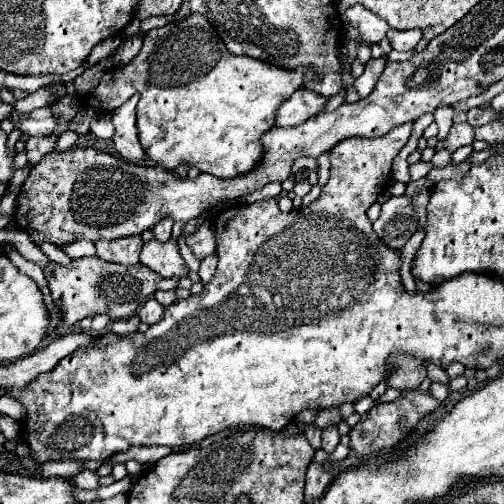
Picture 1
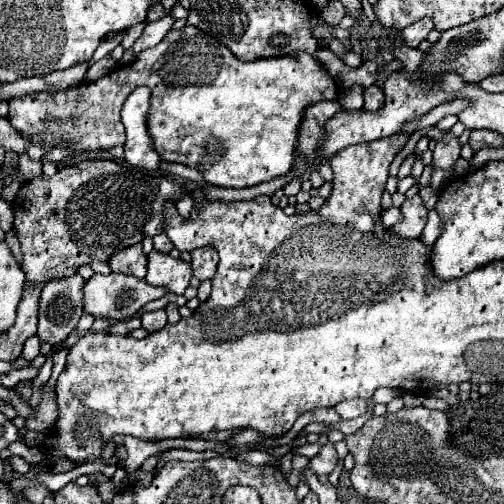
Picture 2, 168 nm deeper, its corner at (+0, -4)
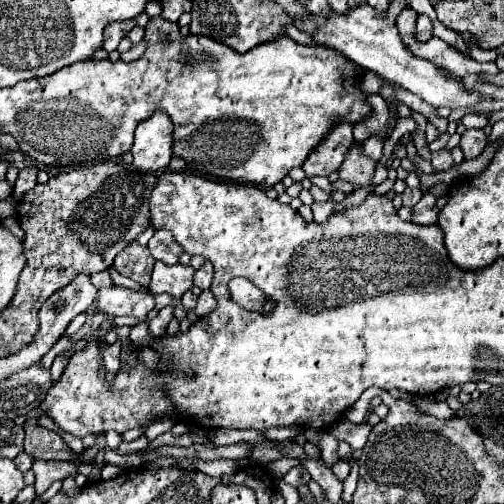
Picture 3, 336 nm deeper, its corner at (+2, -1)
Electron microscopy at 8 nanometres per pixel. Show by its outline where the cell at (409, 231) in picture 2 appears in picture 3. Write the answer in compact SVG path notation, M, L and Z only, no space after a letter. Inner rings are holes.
M424 193L418 205L412 209L412 223L416 225L434 225L438 221L440 209L436 207L436 197L432 193Z

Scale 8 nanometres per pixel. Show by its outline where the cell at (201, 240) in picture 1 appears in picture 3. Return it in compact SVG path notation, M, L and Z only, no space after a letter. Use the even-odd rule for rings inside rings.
M206 263L202 269L196 271L194 285L204 291L204 289L210 289L210 283L212 283L212 263Z

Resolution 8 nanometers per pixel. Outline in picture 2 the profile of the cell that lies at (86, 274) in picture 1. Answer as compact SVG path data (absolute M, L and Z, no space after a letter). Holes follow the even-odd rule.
M112 272L108 276L94 274L90 280L84 282L82 292L84 292L84 312L86 314L92 314L94 318L126 320L126 318L136 316L146 302L166 296L168 290L160 288L160 286L152 286L146 280L140 280L140 278L134 278L134 276L124 276L120 272Z

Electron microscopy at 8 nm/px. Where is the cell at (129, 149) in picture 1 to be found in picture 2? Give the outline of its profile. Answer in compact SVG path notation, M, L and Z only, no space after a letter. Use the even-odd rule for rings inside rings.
M136 88L122 106L122 122L126 128L124 160L136 168L156 170L160 156L152 150L152 140L146 132L146 112L150 106L150 88Z

